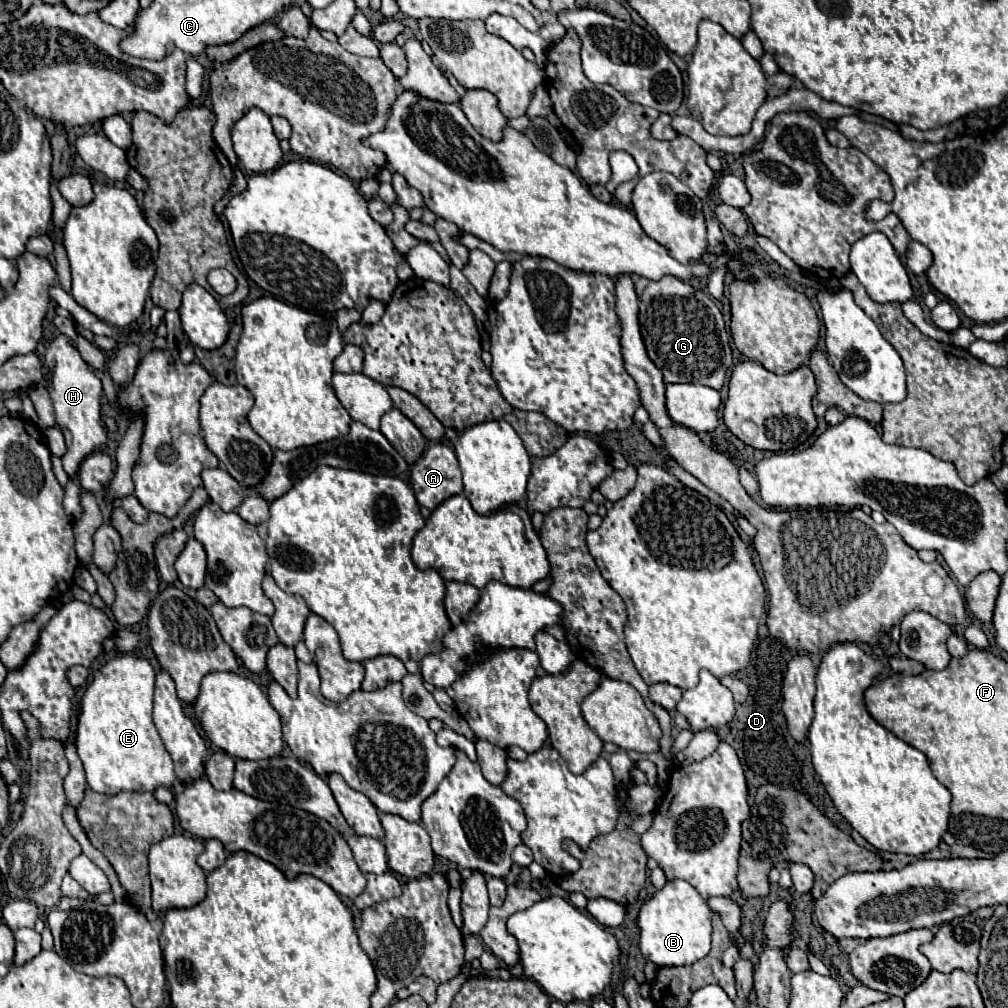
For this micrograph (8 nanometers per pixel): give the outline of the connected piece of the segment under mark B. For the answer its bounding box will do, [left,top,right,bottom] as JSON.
[638,880,712,966]

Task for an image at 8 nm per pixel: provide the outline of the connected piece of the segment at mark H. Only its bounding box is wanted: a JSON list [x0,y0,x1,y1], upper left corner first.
[44,334,106,478]

